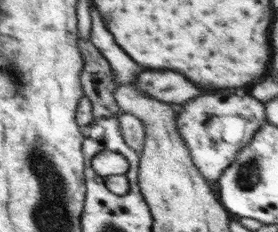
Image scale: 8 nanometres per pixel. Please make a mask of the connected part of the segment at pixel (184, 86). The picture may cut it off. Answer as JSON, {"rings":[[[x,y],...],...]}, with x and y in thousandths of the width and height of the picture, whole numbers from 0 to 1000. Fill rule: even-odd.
{"rings":[[[619,302],[511,310],[489,345],[489,375],[518,409],[612,448],[669,448],[676,431],[698,431],[698,414],[748,397],[741,379],[691,362],[662,319]]]}

